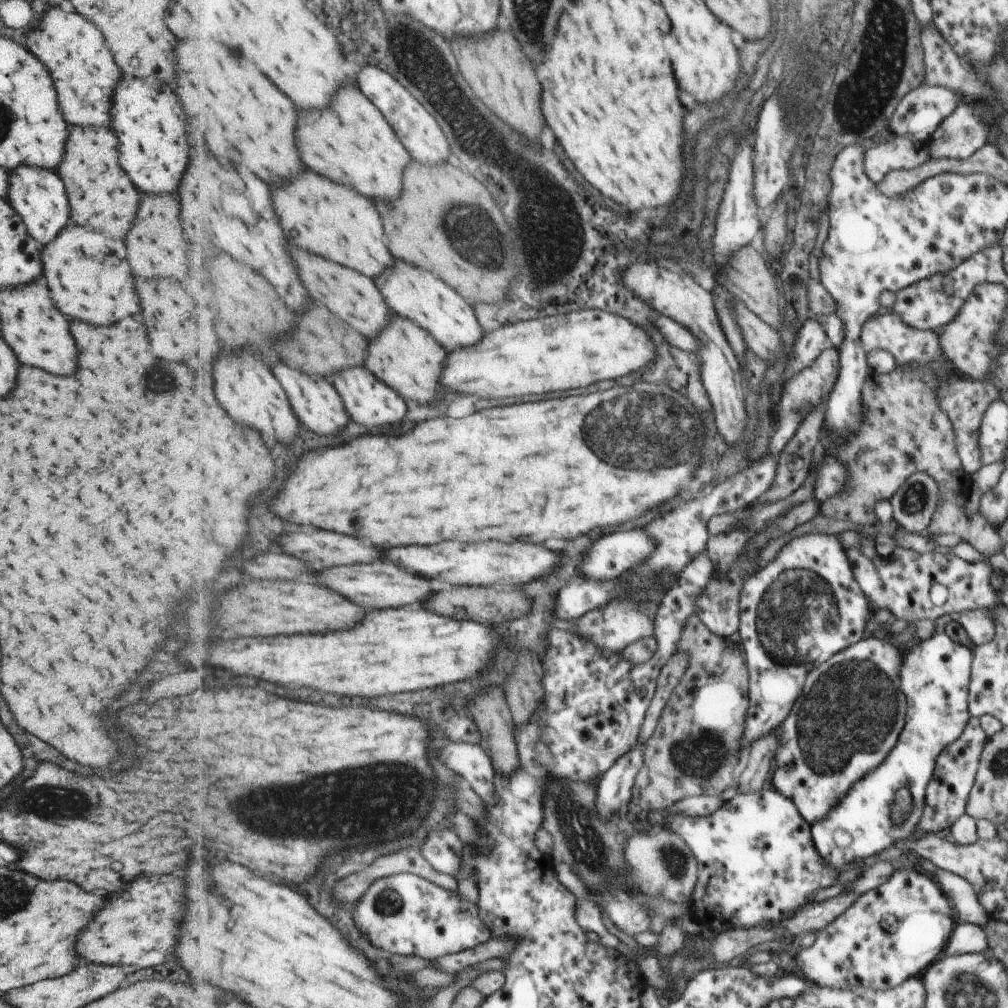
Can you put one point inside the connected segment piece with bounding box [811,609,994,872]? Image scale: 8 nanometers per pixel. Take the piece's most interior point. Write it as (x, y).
(935, 675)

